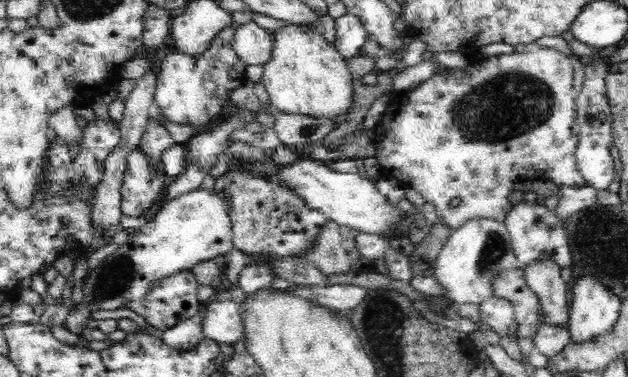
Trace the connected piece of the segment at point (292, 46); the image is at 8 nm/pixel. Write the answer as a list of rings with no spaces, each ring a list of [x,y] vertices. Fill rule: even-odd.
[[[288,22],[273,36],[271,57],[263,66],[260,81],[266,87],[270,104],[281,113],[302,114],[335,120],[345,116],[353,105],[353,76],[343,56],[322,34],[319,25]]]

